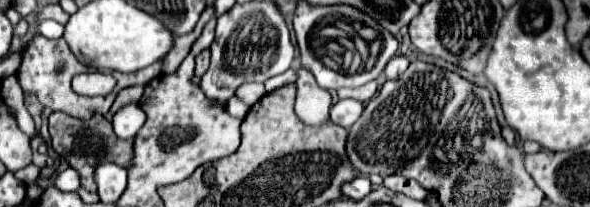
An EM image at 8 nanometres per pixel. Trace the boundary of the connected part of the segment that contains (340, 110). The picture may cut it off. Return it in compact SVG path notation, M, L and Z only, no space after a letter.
M340 99L330 109L330 119L332 119L332 123L348 129L358 121L358 117L362 115L362 109L364 109L364 105L356 99Z

